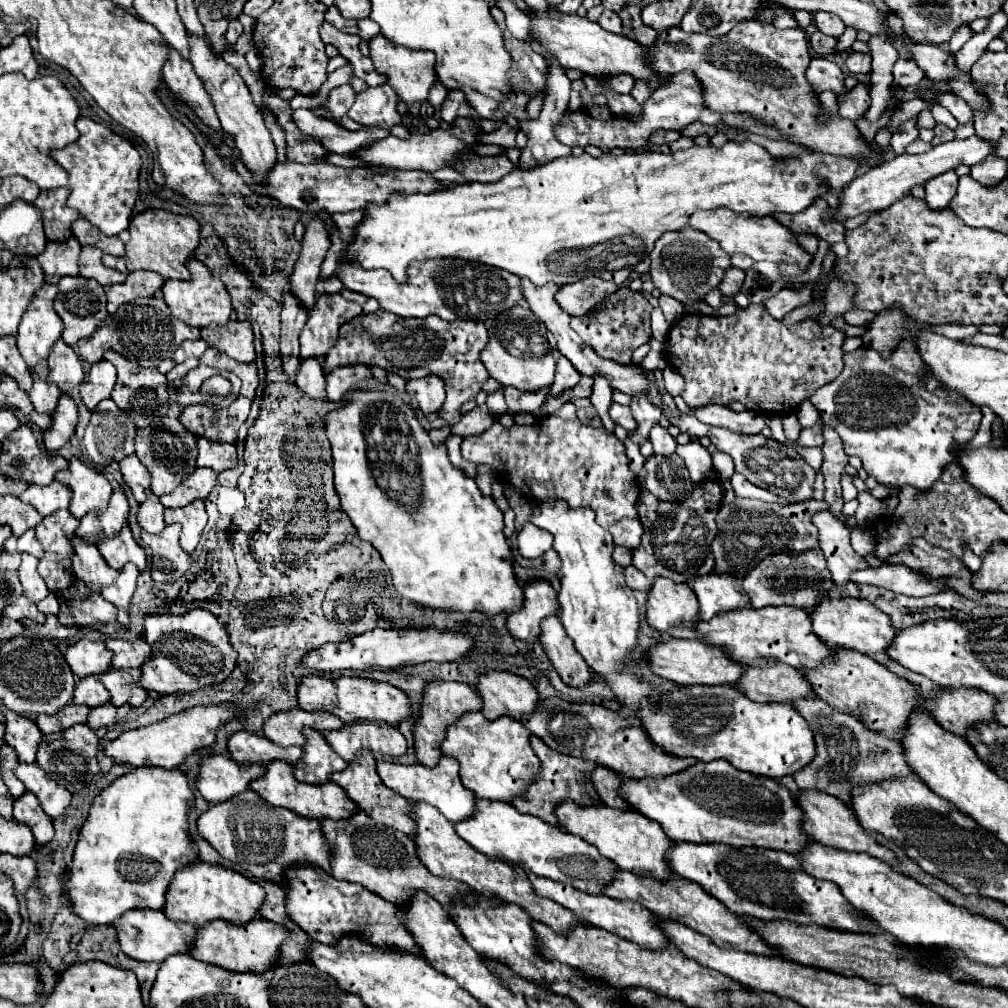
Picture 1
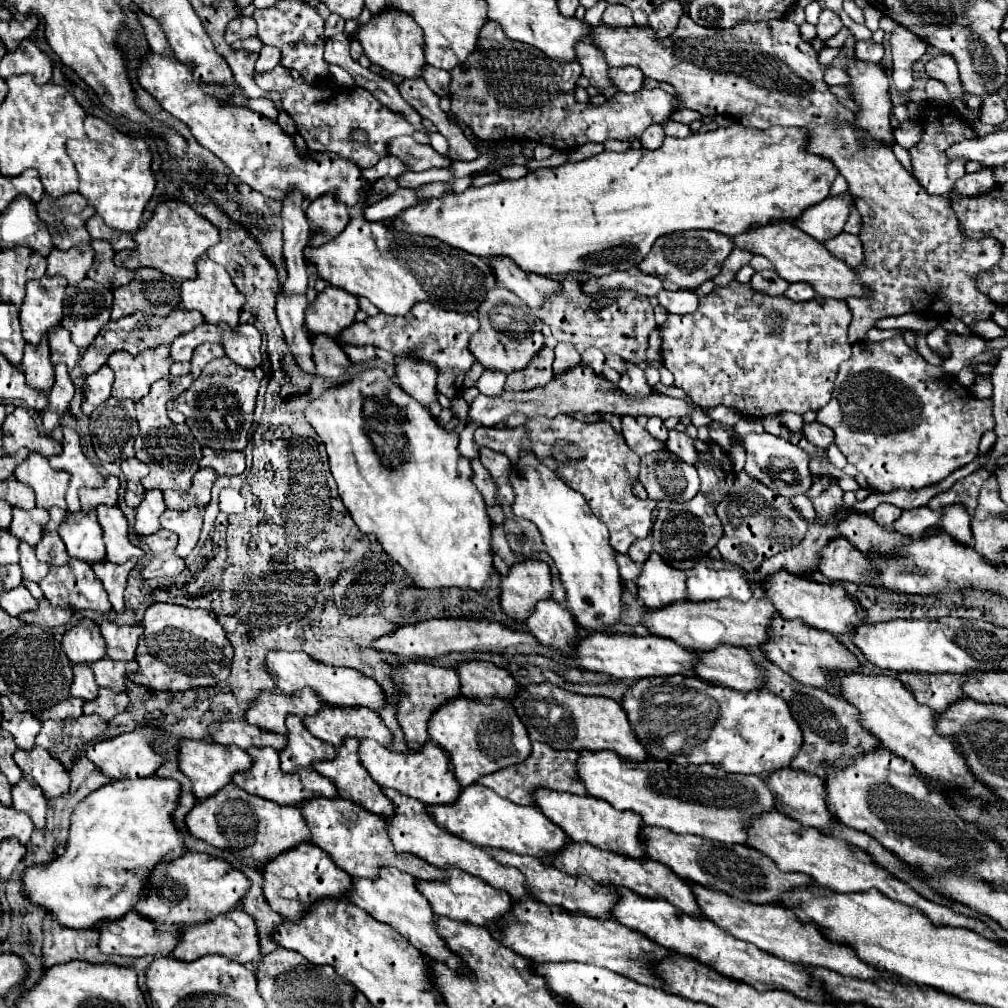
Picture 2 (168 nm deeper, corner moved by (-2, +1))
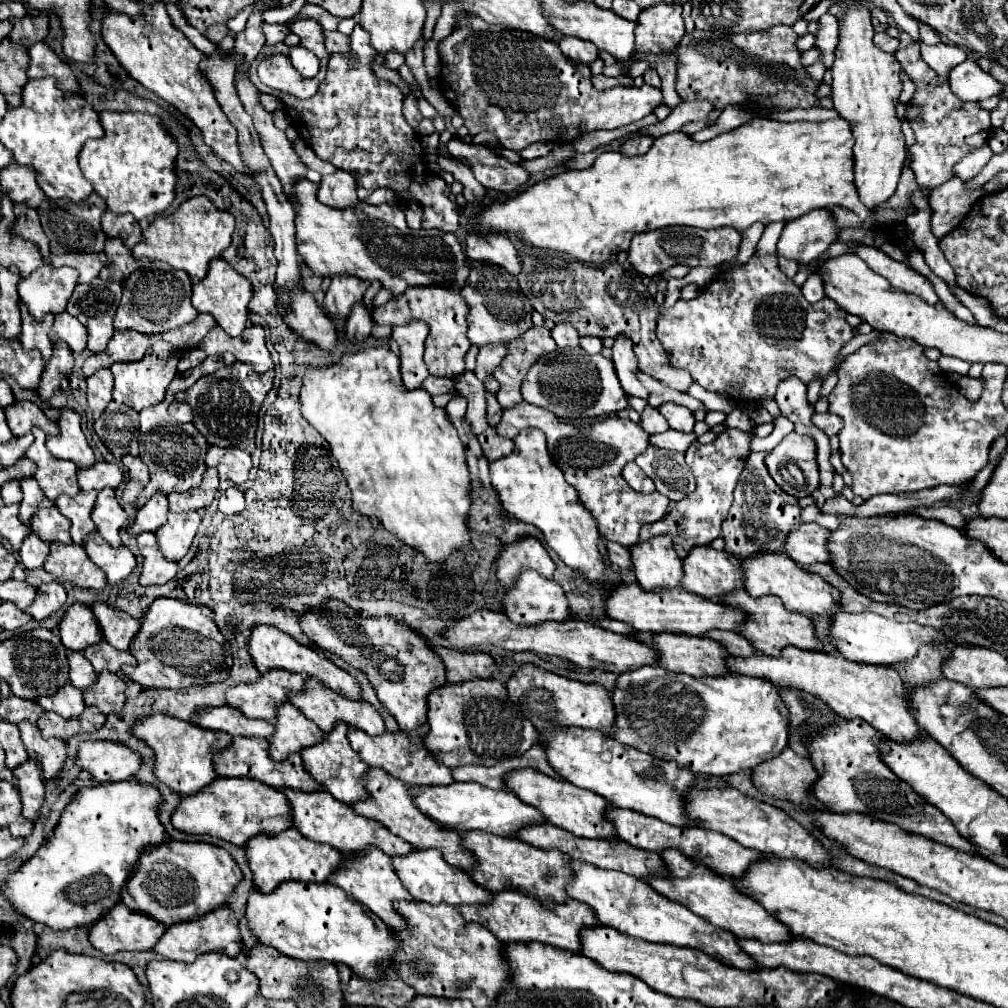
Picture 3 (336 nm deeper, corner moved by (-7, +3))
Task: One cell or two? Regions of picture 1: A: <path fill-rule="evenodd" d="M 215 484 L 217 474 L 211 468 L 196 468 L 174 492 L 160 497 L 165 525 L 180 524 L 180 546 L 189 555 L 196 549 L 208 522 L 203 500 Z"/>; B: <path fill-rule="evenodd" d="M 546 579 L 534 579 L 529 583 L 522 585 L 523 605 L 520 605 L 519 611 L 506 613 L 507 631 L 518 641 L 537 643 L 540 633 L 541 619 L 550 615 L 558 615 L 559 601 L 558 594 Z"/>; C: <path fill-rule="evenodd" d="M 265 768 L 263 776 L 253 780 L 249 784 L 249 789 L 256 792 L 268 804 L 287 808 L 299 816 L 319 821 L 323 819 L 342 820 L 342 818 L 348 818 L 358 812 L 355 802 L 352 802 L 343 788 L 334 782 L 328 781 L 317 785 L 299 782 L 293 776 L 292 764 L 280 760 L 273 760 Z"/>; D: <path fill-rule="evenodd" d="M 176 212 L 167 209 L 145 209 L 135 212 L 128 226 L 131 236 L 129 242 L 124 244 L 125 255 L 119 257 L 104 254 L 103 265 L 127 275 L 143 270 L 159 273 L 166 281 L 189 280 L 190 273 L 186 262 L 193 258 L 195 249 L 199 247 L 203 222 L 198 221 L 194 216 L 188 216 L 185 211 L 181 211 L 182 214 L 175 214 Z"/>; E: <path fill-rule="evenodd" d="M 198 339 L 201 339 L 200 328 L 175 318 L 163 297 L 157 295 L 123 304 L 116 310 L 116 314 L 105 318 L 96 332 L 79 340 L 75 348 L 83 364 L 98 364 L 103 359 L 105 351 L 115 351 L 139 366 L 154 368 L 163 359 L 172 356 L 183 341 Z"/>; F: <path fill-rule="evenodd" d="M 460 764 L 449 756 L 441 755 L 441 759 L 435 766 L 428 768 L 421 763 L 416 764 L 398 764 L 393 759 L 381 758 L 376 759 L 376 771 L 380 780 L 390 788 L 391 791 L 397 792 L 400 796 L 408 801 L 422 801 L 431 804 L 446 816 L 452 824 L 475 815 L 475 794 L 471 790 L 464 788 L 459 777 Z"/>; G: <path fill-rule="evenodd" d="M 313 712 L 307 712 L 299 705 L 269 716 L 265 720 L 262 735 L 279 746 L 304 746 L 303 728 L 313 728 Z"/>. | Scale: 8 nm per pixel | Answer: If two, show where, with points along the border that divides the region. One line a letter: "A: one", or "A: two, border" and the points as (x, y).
A: two, border (202, 501), (195, 499), (183, 507), (166, 507), (164, 509)
B: one
C: one
D: one
E: one
F: one
G: one

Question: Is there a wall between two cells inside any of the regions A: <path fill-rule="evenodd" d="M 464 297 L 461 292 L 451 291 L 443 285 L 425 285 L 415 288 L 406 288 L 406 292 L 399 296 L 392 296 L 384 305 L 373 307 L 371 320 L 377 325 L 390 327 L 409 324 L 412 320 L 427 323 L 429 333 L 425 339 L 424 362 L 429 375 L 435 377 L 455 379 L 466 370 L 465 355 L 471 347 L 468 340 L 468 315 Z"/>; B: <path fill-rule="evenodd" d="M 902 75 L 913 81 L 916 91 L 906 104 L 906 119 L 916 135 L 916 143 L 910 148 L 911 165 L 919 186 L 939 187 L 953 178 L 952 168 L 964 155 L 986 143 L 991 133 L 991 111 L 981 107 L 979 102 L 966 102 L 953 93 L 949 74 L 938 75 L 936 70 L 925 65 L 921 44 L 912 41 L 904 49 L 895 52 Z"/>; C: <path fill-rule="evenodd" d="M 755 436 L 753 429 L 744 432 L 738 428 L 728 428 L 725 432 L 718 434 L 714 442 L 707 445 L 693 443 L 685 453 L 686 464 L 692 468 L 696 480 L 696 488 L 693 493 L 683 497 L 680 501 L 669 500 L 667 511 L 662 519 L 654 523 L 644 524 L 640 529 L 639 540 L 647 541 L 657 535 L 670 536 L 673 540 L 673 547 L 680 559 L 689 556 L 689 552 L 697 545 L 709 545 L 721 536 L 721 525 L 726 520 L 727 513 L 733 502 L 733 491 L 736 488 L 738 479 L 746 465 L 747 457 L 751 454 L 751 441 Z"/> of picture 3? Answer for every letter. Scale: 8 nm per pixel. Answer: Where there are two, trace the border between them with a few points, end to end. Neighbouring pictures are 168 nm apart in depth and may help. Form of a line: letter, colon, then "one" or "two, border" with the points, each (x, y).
A: one
B: one
C: one

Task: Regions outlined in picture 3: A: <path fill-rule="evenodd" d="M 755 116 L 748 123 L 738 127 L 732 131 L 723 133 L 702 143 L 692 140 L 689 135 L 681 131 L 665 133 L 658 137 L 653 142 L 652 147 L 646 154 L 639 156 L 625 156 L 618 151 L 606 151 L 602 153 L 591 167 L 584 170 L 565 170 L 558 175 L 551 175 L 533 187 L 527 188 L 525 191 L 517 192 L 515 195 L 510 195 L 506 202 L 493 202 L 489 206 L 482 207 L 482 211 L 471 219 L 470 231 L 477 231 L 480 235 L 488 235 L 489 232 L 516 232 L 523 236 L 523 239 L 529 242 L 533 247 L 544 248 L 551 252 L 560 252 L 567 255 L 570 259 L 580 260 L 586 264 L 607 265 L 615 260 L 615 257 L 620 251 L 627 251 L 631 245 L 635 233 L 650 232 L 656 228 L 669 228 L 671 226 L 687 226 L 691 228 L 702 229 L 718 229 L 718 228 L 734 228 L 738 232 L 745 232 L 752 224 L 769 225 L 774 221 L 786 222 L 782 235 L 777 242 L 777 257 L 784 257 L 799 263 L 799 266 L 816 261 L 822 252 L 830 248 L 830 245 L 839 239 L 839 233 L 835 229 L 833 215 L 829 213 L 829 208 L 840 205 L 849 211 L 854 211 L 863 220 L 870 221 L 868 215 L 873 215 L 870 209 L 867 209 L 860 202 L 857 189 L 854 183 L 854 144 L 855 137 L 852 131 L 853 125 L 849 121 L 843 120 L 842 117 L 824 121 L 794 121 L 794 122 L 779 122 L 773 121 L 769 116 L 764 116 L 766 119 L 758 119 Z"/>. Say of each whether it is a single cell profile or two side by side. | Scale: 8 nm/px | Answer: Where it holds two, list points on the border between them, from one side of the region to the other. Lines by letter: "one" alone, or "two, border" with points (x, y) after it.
A: two, border (827, 209), (825, 207), (813, 208), (786, 222)

